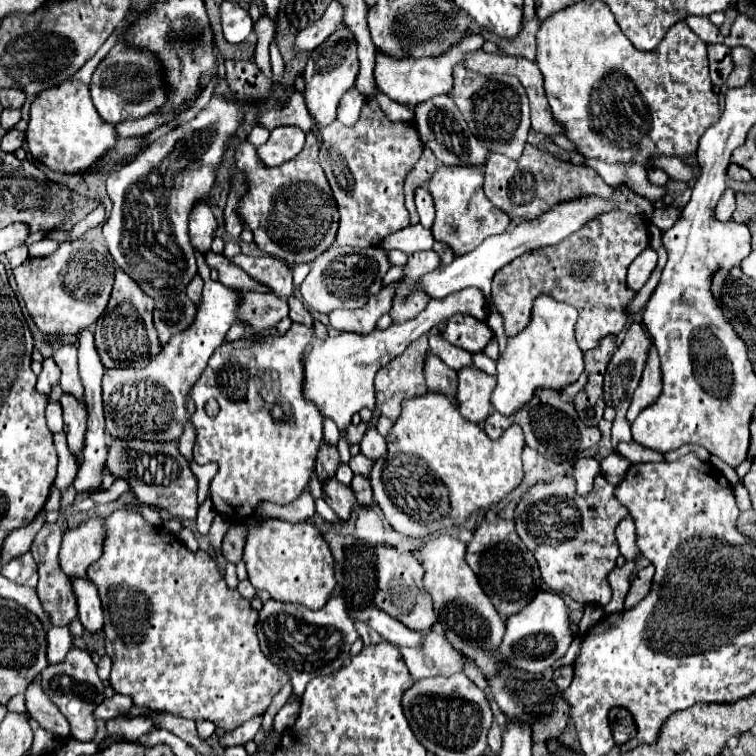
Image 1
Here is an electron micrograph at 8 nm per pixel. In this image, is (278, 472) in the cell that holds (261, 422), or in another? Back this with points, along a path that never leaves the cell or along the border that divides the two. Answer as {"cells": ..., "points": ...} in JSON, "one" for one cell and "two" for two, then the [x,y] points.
{"cells":"one","points":[[268,447]]}

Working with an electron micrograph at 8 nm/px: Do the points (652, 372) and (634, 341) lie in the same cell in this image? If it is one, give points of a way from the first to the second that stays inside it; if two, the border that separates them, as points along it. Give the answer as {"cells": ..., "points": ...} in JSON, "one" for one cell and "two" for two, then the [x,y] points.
{"cells":"two","points":[[631,424],[627,421],[626,414],[630,401],[633,398],[633,393],[641,382],[641,377],[648,361],[650,346],[652,346]]}

